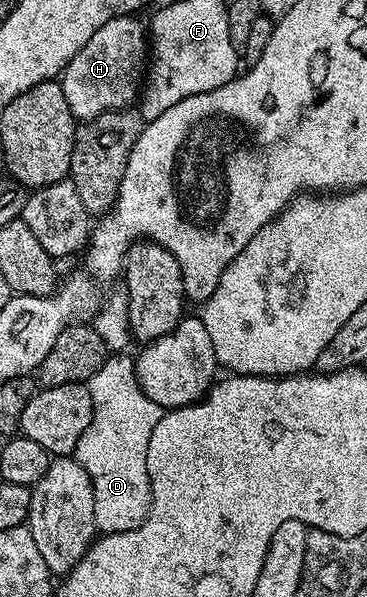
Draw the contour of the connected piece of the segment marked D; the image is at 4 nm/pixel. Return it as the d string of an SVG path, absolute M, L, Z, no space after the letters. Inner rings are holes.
M124 352L113 353L104 361L102 368L98 368L98 372L94 372L94 376L88 379L86 385L92 401L92 419L90 420L90 428L86 428L86 432L82 432L82 440L78 440L74 451L76 462L90 476L90 484L94 492L94 520L96 521L97 531L101 535L130 532L134 528L138 528L148 518L148 510L152 506L152 488L148 480L148 449L150 448L150 432L154 432L154 424L158 424L162 408L158 404L154 404L154 400L150 400L150 396L146 396L146 392L142 392L140 382L136 378L136 363L131 357L127 358L128 356Z

